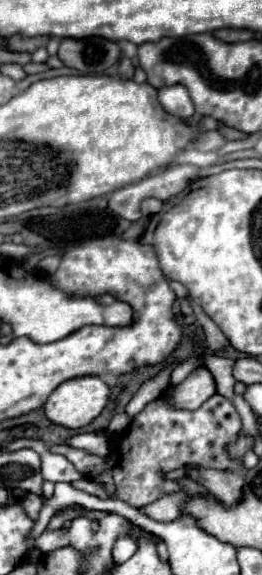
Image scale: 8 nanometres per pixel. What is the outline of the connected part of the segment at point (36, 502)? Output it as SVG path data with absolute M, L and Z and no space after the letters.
M27 493L21 497L21 507L25 509L27 517L37 521L39 519L39 513L41 513L41 507L43 507L43 497L41 495L33 495L33 493Z

